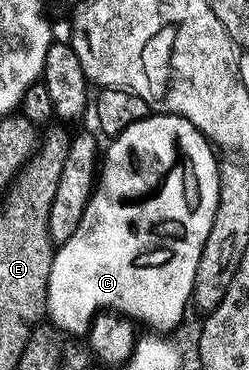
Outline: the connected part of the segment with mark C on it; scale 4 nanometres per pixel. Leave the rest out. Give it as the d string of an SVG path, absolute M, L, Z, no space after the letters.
M158 113L140 119L132 123L120 135L113 138L105 146L104 156L100 161L100 172L96 177L94 192L91 193L88 203L84 207L84 215L80 215L80 223L76 231L66 241L57 246L50 282L48 283L48 295L46 296L46 311L52 324L61 329L63 334L82 333L89 334L90 324L100 311L113 311L123 317L129 317L135 322L143 321L151 325L154 331L170 331L182 321L186 313L186 304L191 304L194 296L194 284L196 283L196 269L200 267L200 255L204 251L204 243L208 239L208 231L212 231L212 219L216 215L218 206L218 166L219 158L214 158L215 146L207 141L206 136L196 128L194 124L183 117L175 117L172 113Z

